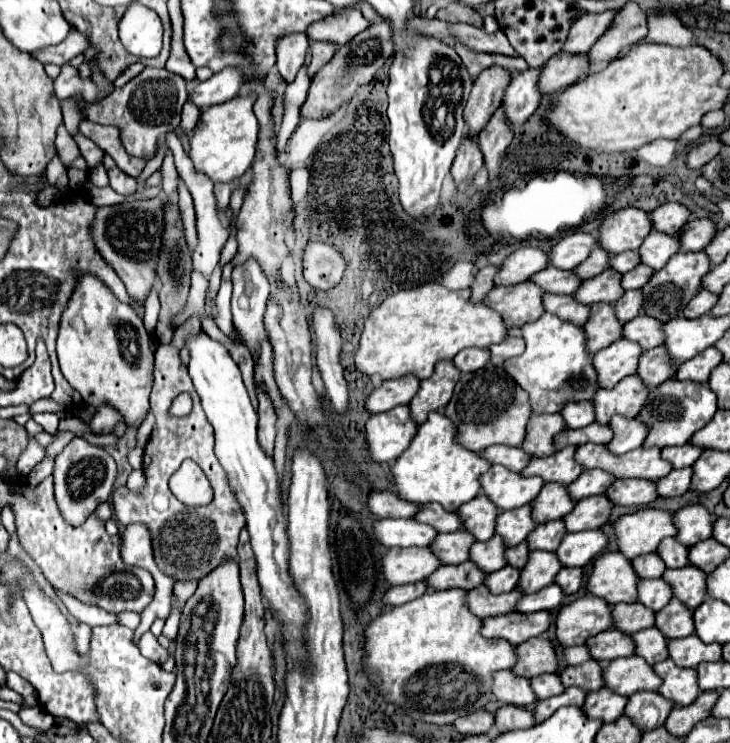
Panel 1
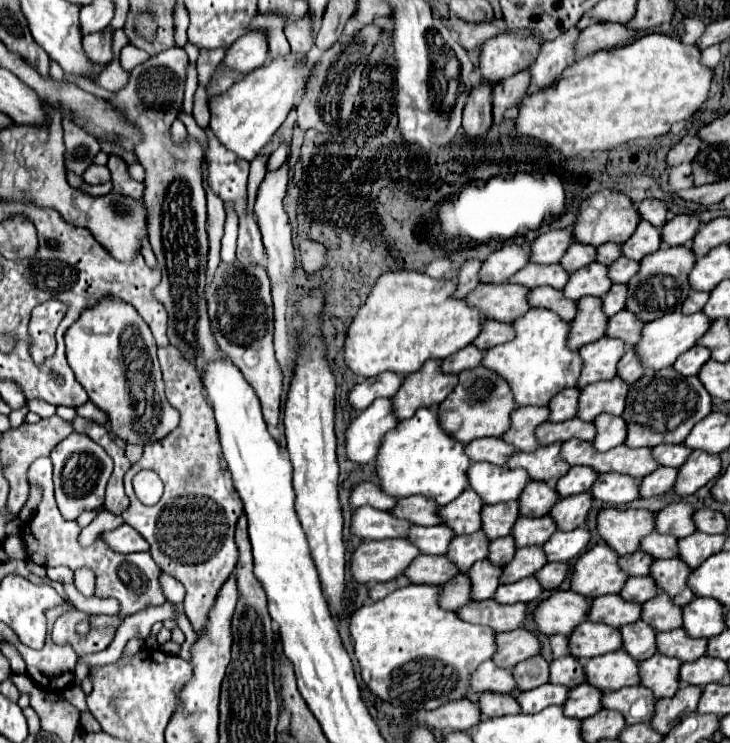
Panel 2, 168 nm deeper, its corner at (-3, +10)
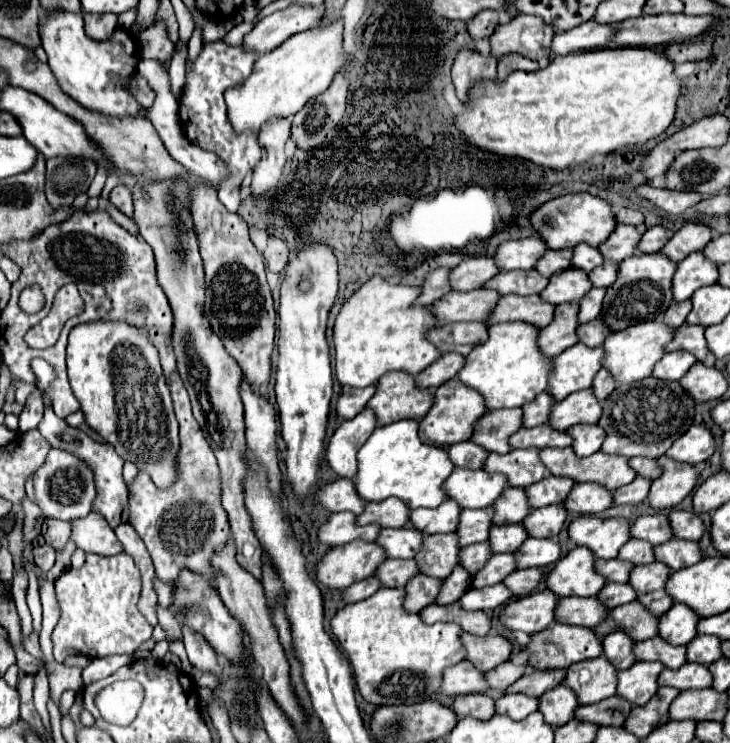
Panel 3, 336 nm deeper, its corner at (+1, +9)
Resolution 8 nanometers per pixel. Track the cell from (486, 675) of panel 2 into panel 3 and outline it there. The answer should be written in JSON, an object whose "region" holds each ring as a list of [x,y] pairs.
{"region":[[[464,660],[464,662],[444,670],[442,690],[448,696],[476,694],[476,692],[486,692],[488,684],[484,682],[484,672],[476,670],[476,666],[472,666],[472,662]]]}

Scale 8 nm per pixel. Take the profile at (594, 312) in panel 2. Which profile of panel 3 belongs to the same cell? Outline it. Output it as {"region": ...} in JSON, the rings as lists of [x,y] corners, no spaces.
{"region":[[[568,302],[568,304],[560,304],[556,306],[556,314],[554,320],[540,330],[540,350],[544,354],[548,354],[548,358],[554,358],[558,354],[562,354],[566,348],[570,348],[572,344],[578,342],[578,302]]]}

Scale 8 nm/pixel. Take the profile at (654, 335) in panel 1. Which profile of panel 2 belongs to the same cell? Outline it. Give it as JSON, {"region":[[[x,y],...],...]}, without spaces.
{"region":[[[622,309],[620,313],[608,317],[608,325],[606,325],[606,337],[614,337],[614,339],[622,339],[628,345],[634,345],[636,339],[640,339],[640,325],[642,321],[632,317],[632,313],[628,313],[626,309]]]}

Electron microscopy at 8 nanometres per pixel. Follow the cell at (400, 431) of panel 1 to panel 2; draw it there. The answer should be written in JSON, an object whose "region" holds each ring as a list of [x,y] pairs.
{"region":[[[376,399],[362,411],[346,429],[346,457],[354,463],[370,463],[384,433],[396,427],[398,421],[392,413],[390,399]]]}

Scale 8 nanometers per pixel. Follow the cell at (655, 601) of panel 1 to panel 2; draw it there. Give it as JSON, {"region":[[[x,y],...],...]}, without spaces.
{"region":[[[628,577],[628,581],[624,583],[620,597],[632,603],[644,603],[648,599],[652,599],[658,593],[652,577]]]}

